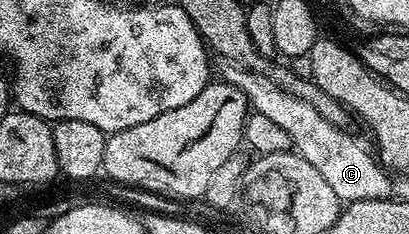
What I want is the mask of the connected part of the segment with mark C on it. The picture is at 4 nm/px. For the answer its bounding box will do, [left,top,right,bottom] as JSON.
[223,64,393,203]

